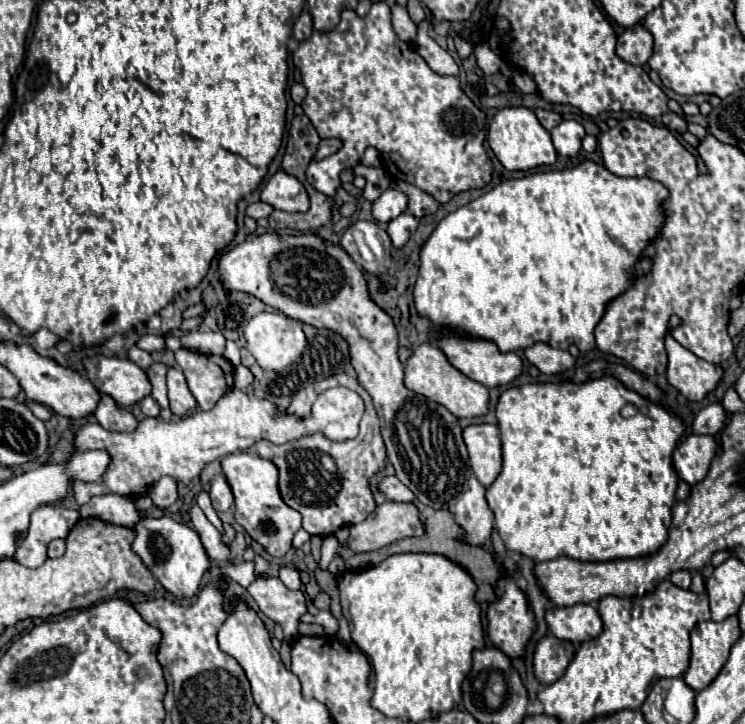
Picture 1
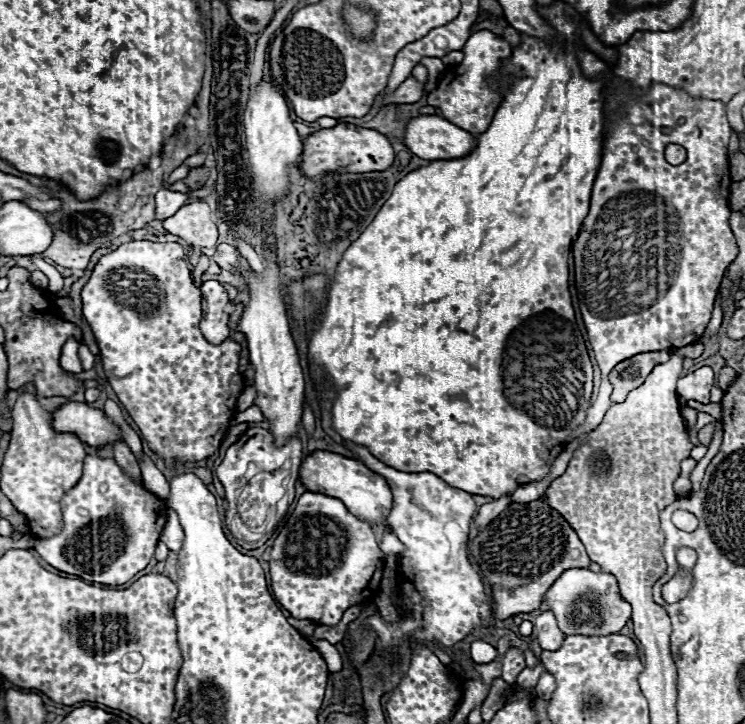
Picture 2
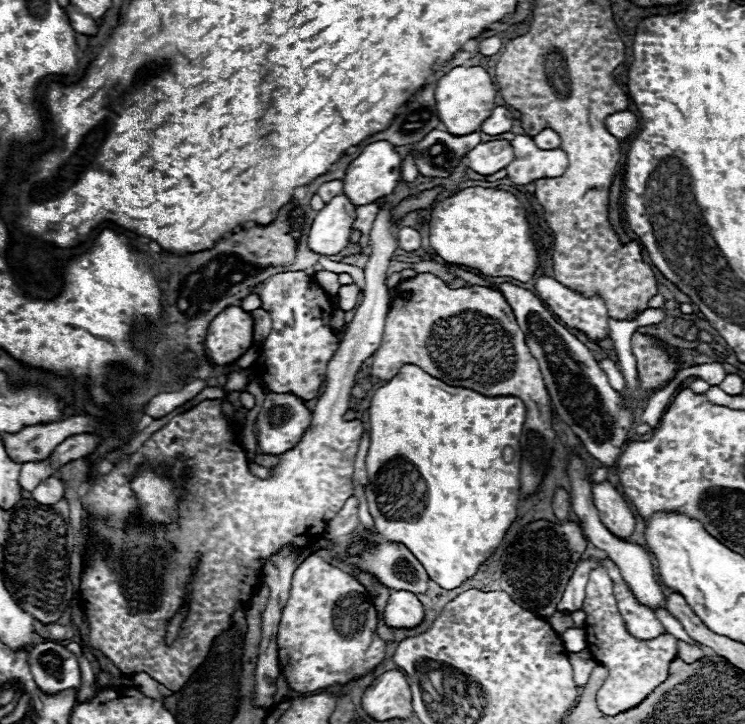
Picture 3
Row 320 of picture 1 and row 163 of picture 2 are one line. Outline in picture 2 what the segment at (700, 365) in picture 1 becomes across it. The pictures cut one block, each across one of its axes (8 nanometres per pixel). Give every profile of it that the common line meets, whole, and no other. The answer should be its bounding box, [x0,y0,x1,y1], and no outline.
[664,144,687,165]

